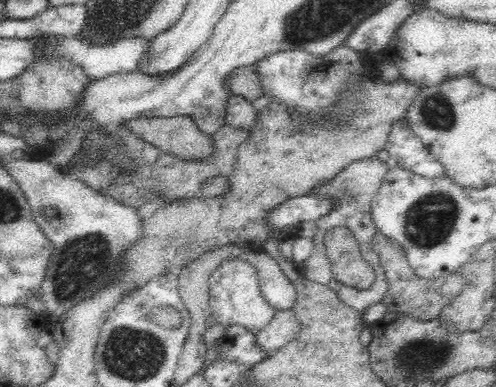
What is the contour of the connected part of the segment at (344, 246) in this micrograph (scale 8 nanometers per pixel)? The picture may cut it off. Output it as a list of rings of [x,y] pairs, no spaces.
[[[335,227],[324,244],[335,280],[355,290],[367,290],[376,279],[375,271],[363,260],[355,237],[347,228]]]

